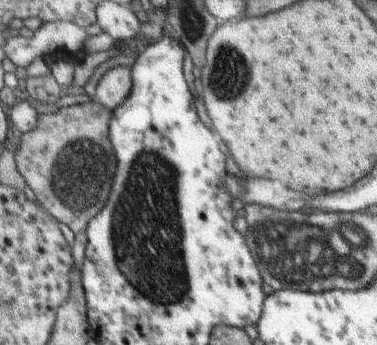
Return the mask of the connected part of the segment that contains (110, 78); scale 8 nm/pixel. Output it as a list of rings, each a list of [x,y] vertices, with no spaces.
[[[115,66],[100,80],[95,97],[109,109],[116,110],[123,105],[134,90],[134,67]]]

